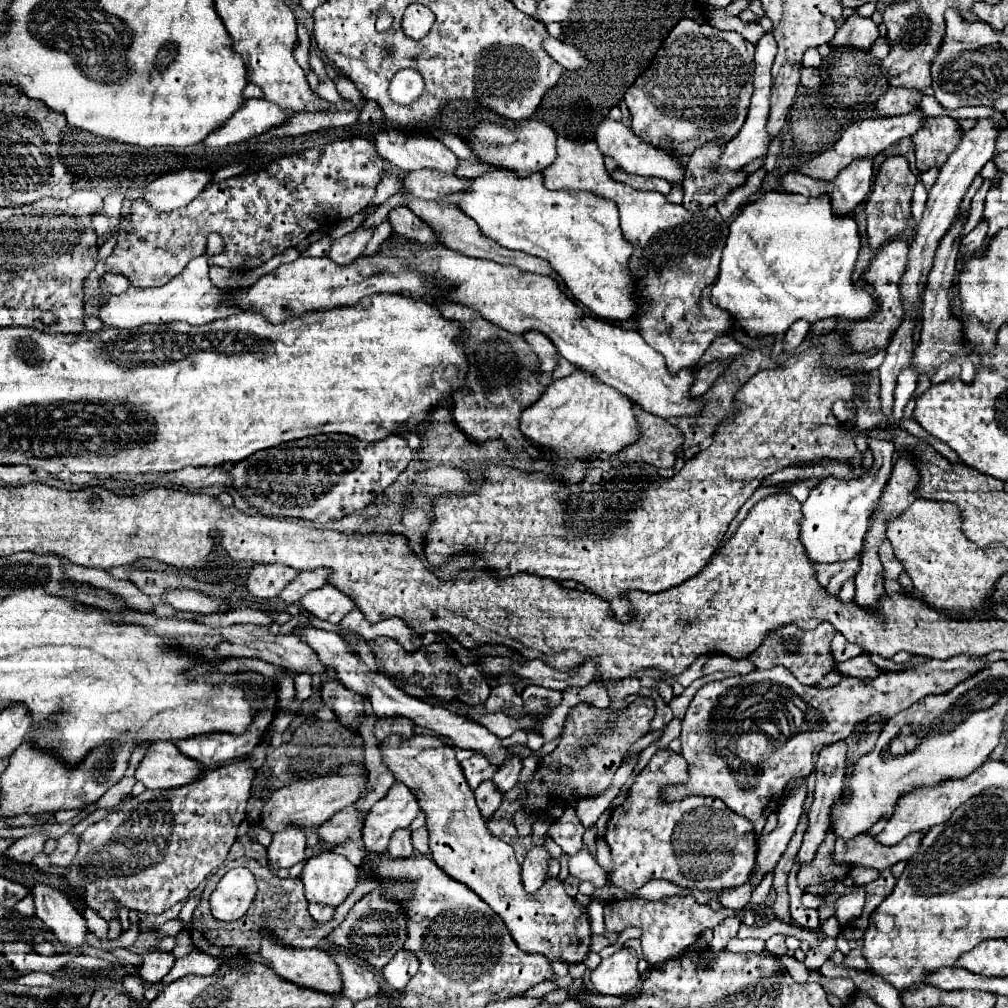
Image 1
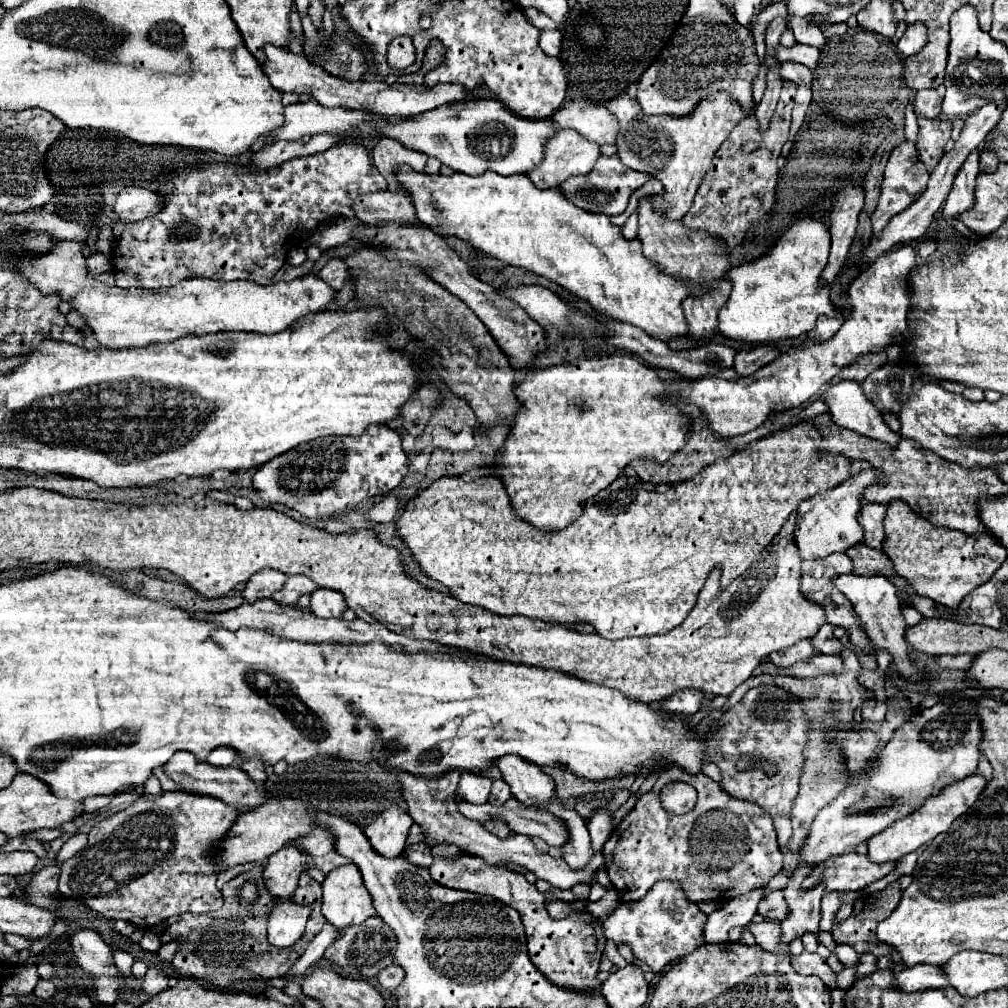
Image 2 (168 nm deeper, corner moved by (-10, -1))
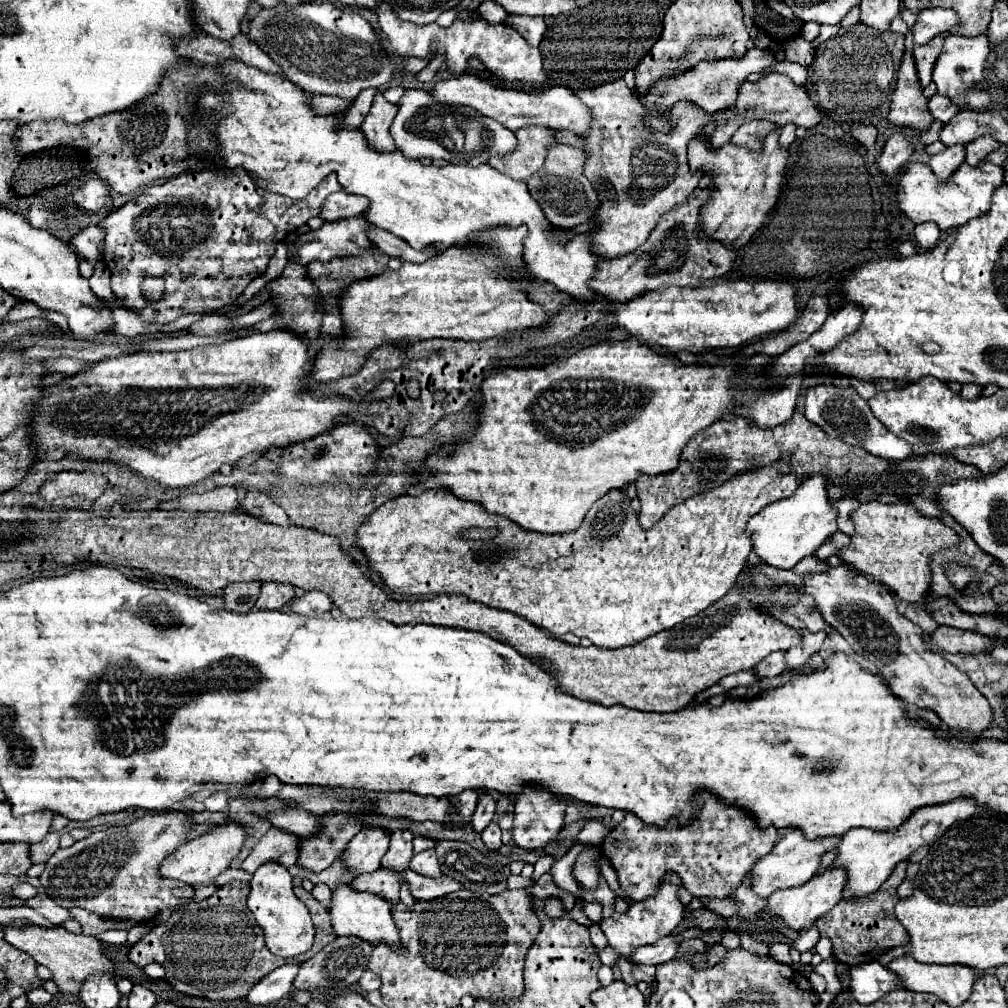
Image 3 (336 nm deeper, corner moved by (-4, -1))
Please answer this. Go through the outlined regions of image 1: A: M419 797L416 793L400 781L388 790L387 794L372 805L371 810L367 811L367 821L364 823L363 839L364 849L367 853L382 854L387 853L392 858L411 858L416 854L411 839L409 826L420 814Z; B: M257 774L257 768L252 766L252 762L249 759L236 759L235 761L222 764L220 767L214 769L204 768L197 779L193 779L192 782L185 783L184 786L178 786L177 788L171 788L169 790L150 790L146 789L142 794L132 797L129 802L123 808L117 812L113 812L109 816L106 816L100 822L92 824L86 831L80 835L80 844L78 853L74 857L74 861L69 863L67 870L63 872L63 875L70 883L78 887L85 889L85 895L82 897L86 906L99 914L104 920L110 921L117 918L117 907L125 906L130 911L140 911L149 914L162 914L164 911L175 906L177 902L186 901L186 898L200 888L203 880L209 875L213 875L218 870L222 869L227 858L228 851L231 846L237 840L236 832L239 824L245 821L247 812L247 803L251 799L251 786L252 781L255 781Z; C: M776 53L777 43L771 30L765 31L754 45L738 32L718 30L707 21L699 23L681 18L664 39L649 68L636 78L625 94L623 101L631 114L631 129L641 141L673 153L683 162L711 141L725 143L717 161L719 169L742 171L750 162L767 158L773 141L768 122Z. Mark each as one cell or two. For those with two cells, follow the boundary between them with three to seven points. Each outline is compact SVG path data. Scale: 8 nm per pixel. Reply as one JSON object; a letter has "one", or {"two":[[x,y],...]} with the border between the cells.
{"A":{"two":[[408,828],[397,827],[389,835],[386,847],[387,852]]},"B":"one","C":{"two":[[755,45],[752,77],[753,89],[747,115],[739,130],[725,143]]}}

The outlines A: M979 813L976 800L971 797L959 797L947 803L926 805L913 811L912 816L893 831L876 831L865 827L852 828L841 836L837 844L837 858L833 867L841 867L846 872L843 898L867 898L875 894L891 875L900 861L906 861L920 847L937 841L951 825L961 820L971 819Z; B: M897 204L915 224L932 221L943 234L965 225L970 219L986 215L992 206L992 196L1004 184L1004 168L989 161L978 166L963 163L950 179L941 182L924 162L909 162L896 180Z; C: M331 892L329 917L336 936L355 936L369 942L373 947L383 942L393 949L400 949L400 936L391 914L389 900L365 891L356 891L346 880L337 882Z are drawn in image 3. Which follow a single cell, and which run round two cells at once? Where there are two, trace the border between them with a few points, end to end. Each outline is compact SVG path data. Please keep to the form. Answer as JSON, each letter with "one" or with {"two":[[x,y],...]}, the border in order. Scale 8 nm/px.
{"A":"one","B":"one","C":"one"}

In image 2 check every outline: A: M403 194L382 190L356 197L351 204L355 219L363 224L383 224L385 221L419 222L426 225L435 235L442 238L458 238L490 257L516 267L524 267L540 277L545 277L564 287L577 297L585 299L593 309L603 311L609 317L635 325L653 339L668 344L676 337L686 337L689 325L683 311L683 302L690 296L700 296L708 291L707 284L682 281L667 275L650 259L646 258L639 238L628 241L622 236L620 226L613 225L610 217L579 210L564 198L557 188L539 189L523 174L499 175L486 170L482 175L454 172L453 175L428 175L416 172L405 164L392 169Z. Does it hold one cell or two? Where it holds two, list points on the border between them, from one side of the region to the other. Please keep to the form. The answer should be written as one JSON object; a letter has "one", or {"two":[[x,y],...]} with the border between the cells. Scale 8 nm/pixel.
{"A":{"two":[[404,193],[407,194],[410,204],[414,209],[414,216],[418,221]]}}

